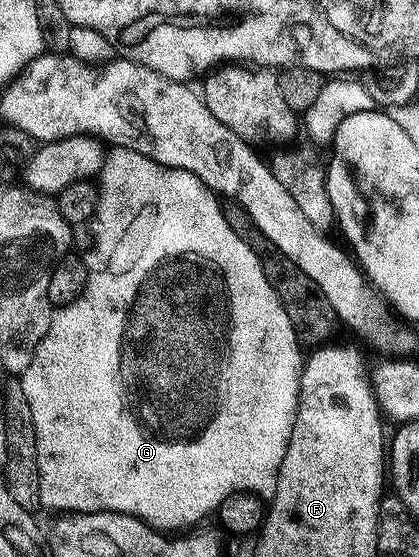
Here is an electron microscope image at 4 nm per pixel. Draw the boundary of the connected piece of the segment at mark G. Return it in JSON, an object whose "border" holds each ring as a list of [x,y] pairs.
{"border":[[[113,146],[106,153],[105,162],[101,165],[97,188],[97,211],[93,213],[91,229],[97,239],[89,250],[89,255],[84,255],[83,261],[87,272],[87,284],[83,292],[71,304],[60,307],[49,319],[49,327],[43,336],[43,340],[37,346],[37,354],[31,360],[29,367],[33,370],[61,370],[61,378],[28,378],[26,374],[20,375],[19,381],[23,388],[23,396],[27,396],[27,404],[31,404],[31,420],[35,424],[35,436],[37,437],[37,459],[39,460],[39,488],[41,489],[41,506],[49,510],[61,510],[57,512],[72,512],[74,514],[126,514],[132,518],[138,518],[140,522],[146,522],[154,530],[162,532],[181,532],[184,526],[193,526],[200,518],[212,515],[232,494],[255,494],[258,496],[272,496],[277,493],[277,476],[283,456],[289,447],[289,437],[295,424],[297,415],[297,401],[301,398],[301,367],[303,365],[302,343],[293,321],[287,316],[275,288],[269,283],[269,277],[265,275],[262,255],[253,251],[254,247],[241,237],[238,231],[227,224],[225,212],[218,195],[214,194],[196,181],[191,172],[180,170],[174,166],[164,166],[154,158],[148,158],[146,154],[140,154],[134,150],[128,150],[126,146]]]}

